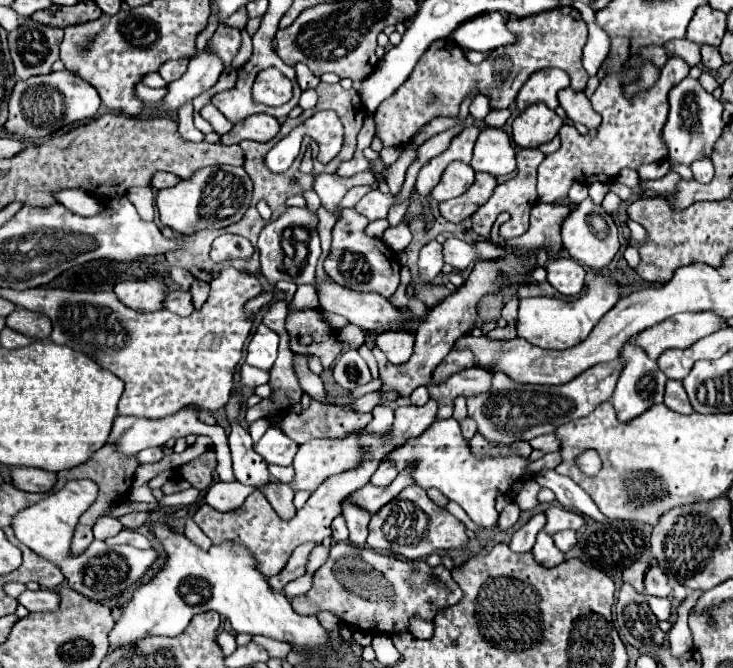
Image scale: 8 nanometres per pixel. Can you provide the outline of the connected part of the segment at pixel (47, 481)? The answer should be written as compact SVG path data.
M13 468L11 482L23 492L49 492L55 484L55 474L37 468Z

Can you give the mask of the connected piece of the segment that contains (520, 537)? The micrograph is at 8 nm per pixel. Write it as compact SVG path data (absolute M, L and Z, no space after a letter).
M537 512L535 516L531 516L531 520L513 534L513 540L511 540L511 544L509 544L511 550L513 550L513 552L529 552L529 550L533 550L535 538L537 538L537 534L543 530L545 522L547 522L545 512Z

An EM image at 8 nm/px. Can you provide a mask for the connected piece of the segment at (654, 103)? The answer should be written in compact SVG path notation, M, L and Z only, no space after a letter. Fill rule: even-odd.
M671 56L667 64L659 72L659 80L641 92L639 96L623 96L623 80L631 80L631 72L623 72L623 76L607 74L595 94L591 96L593 108L603 116L601 126L597 128L595 136L581 136L575 128L561 128L561 148L549 154L539 166L539 182L537 192L541 202L557 202L567 198L567 192L573 182L609 182L613 180L619 170L633 168L637 170L641 164L659 162L667 158L667 146L663 144L661 130L667 122L669 90L679 84L689 74L689 64L681 58ZM581 174L585 180L581 180Z

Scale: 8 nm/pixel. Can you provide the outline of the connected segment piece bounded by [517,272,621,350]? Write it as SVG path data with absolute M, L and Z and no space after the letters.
M587 274L585 292L575 300L559 300L547 296L521 298L519 300L519 318L517 318L517 336L525 338L531 344L547 350L565 350L583 342L595 324L621 300L621 286L609 274Z

